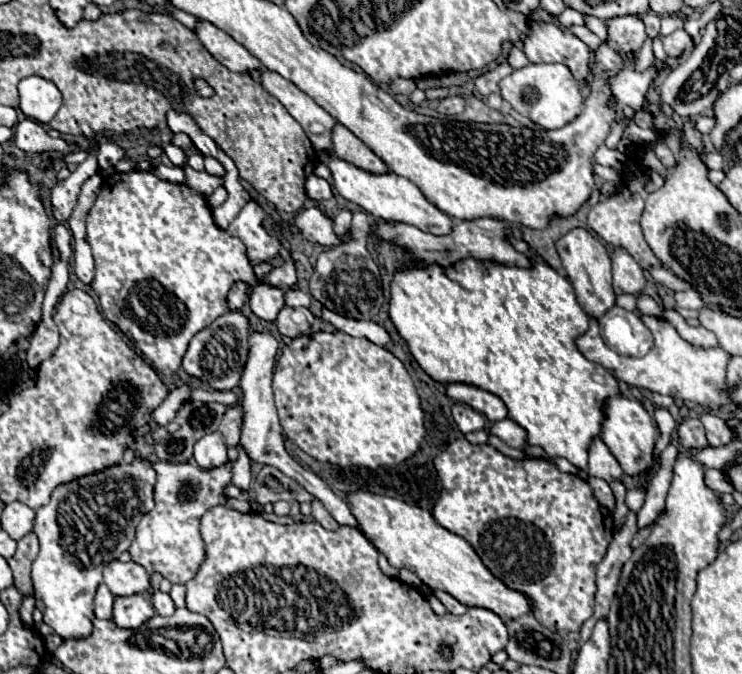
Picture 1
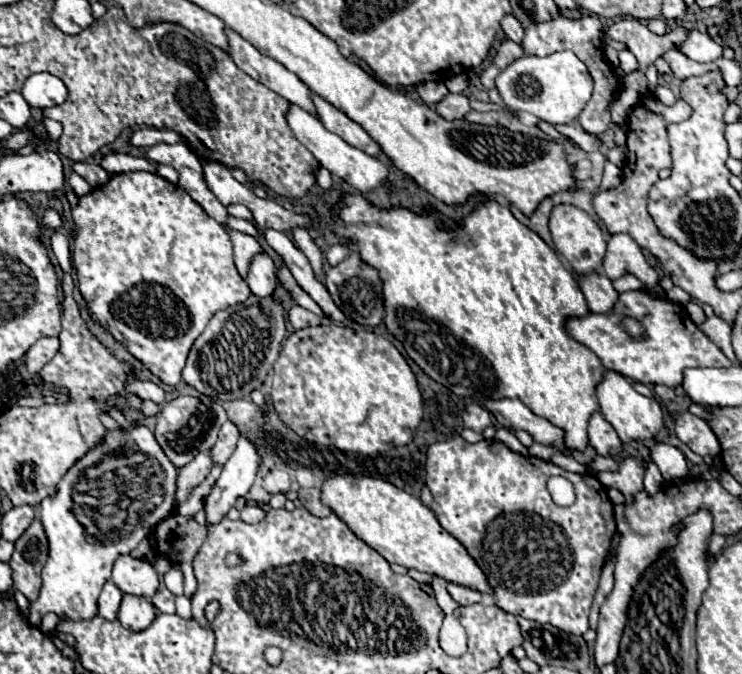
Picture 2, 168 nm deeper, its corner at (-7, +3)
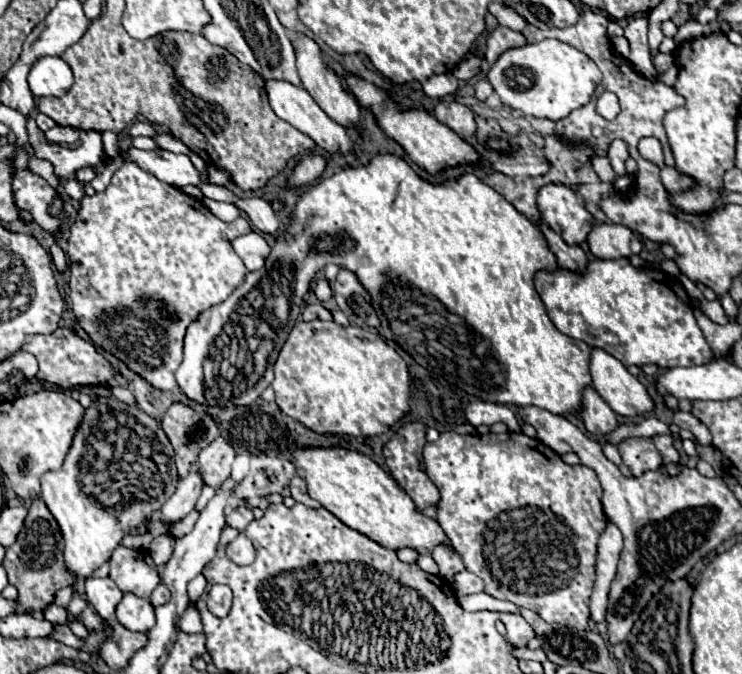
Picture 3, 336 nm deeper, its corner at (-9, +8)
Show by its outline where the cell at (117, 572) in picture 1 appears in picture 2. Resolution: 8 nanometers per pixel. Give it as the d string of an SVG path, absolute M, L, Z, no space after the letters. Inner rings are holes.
M120 555L112 569L112 581L122 593L152 597L158 589L158 573L146 559Z

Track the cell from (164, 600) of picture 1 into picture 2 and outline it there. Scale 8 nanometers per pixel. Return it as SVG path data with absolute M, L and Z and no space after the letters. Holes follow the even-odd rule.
M160 587L156 591L156 595L152 597L152 603L154 603L154 607L160 613L174 613L176 611L176 607L174 607L174 595L166 587Z

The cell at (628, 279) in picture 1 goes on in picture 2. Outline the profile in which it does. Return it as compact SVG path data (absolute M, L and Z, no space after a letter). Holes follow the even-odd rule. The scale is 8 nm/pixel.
M616 233L606 243L604 273L608 279L618 279L626 273L636 275L646 287L658 285L658 273L648 265L642 249L626 233Z

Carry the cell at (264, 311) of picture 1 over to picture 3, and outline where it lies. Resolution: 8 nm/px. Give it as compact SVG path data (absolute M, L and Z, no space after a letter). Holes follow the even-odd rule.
M250 232L250 234L244 234L240 238L236 238L232 242L236 254L242 258L244 266L254 272L258 268L264 268L264 262L266 262L266 256L270 256L270 246L268 242L256 234L256 232Z

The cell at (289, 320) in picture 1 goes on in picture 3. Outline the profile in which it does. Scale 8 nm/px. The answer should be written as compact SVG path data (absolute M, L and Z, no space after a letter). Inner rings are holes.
M310 304L310 306L306 306L304 310L302 310L302 320L332 320L332 316L330 316L330 312L322 306L322 304Z

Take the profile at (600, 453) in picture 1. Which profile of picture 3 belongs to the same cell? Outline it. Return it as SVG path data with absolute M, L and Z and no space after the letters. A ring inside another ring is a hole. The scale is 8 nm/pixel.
M594 388L584 390L584 410L580 412L582 422L586 430L594 436L604 436L610 434L612 430L618 428L618 418L612 412L612 408L596 394Z

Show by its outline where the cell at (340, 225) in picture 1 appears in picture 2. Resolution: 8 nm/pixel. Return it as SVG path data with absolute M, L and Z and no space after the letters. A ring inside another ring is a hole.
M337 243L333 245L326 253L327 261L331 267L336 266L343 261L350 253L346 244Z

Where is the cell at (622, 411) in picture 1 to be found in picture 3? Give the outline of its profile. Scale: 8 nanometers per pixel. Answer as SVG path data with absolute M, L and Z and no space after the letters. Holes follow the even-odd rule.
M594 350L590 358L590 374L594 390L606 400L606 404L620 416L644 416L654 410L644 384L634 378L622 362L604 350Z

